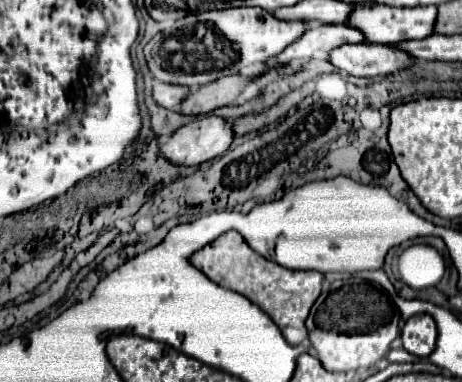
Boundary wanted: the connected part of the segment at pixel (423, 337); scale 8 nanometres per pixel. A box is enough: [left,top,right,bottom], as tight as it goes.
[401,314,437,358]

